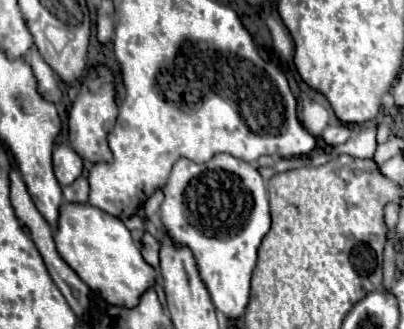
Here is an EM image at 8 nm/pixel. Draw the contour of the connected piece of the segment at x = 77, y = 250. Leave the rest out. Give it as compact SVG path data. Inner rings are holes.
M91 204L61 206L55 244L63 260L107 304L135 308L141 296L157 282L157 270L145 262L123 221Z

